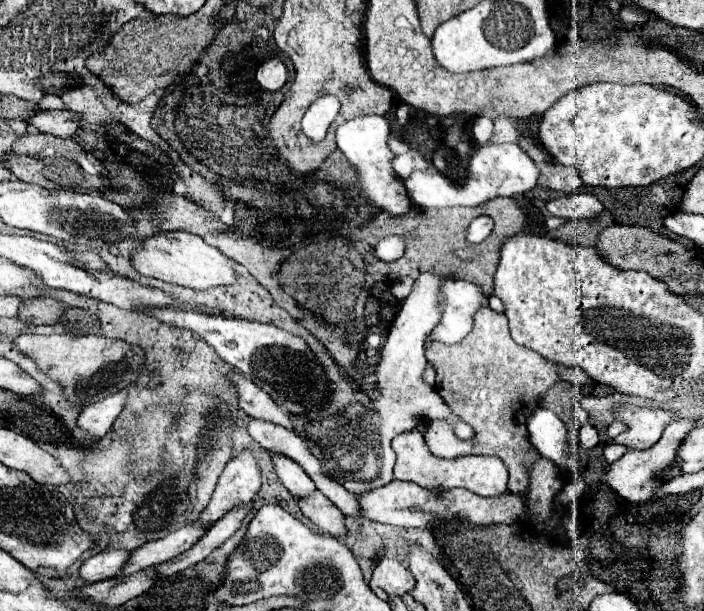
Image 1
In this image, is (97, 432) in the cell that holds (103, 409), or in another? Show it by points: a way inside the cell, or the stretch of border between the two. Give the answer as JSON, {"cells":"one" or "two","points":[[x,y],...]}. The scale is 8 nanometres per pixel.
{"cells":"one","points":[[98,428]]}

